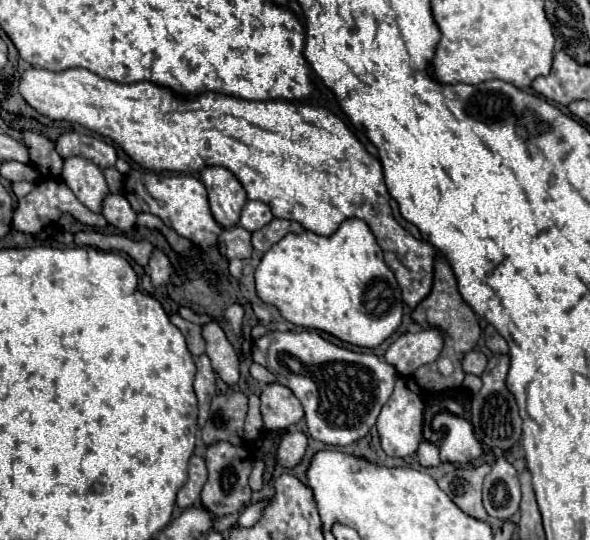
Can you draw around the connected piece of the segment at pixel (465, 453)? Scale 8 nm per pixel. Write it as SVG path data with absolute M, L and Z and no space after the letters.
M442 412L439 413L438 417L437 415L434 417L432 421L433 428L434 422L442 422L446 427L445 438L440 445L440 459L442 461L468 463L468 461L482 455L482 445L474 437L472 425L466 419L448 412Z

